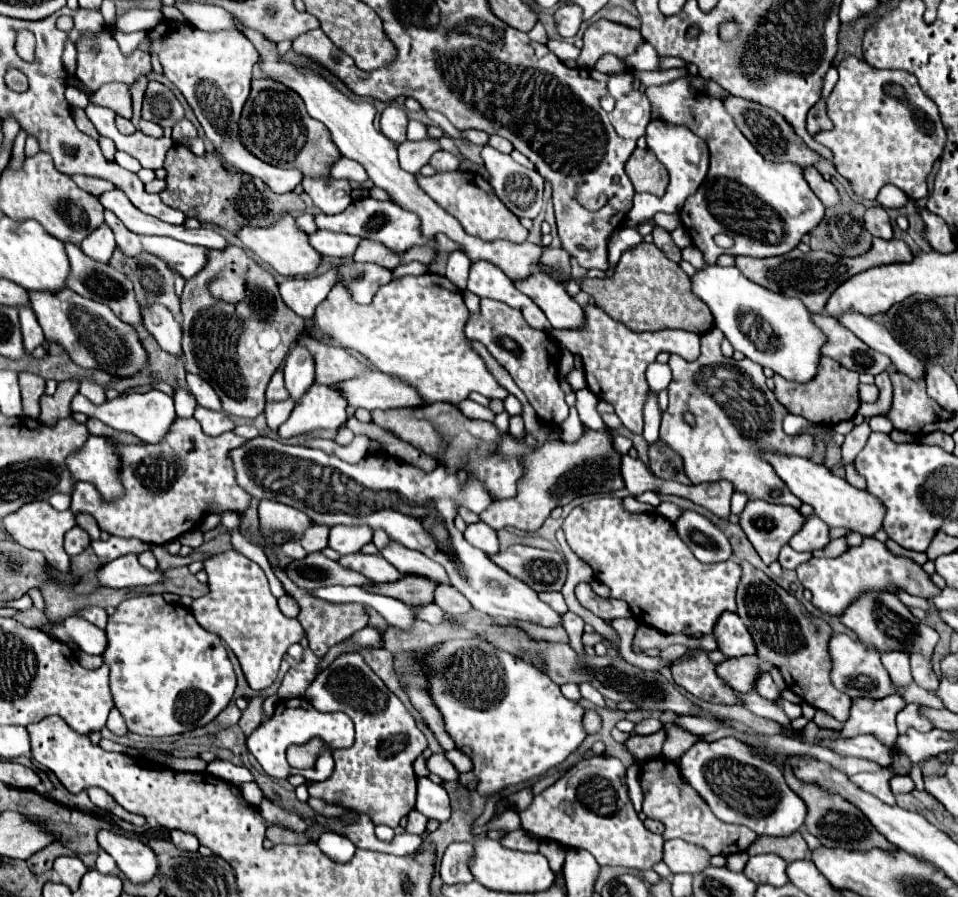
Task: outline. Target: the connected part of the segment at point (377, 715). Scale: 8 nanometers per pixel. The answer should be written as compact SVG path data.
M346 653L326 667L306 689L306 699L314 709L326 713L346 713L356 727L356 741L350 749L336 749L334 755L334 773L322 783L308 787L310 797L320 797L328 803L342 805L356 813L368 813L376 825L384 823L388 827L398 827L400 819L416 809L416 773L412 769L416 757L428 747L424 733L416 727L414 717L402 705L402 701L382 683L382 679L364 663L360 653Z

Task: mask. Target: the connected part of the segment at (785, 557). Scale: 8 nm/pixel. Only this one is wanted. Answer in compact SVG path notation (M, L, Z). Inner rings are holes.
M784 545L780 551L780 565L784 569L796 569L800 563L806 563L812 557L812 553L798 553L790 545Z

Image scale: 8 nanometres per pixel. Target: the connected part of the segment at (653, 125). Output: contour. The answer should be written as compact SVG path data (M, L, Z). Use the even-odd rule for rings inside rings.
M662 119L650 121L650 125L646 127L646 143L648 143L648 149L654 151L658 161L668 169L670 183L666 187L666 193L660 198L647 193L636 193L634 195L632 209L626 216L626 225L630 227L653 218L657 212L678 213L682 209L686 197L696 193L696 189L700 187L700 183L704 181L706 171L708 171L708 147L690 129L668 125Z

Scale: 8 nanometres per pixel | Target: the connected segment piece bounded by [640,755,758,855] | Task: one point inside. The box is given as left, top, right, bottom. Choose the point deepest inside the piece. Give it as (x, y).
(668, 798)

